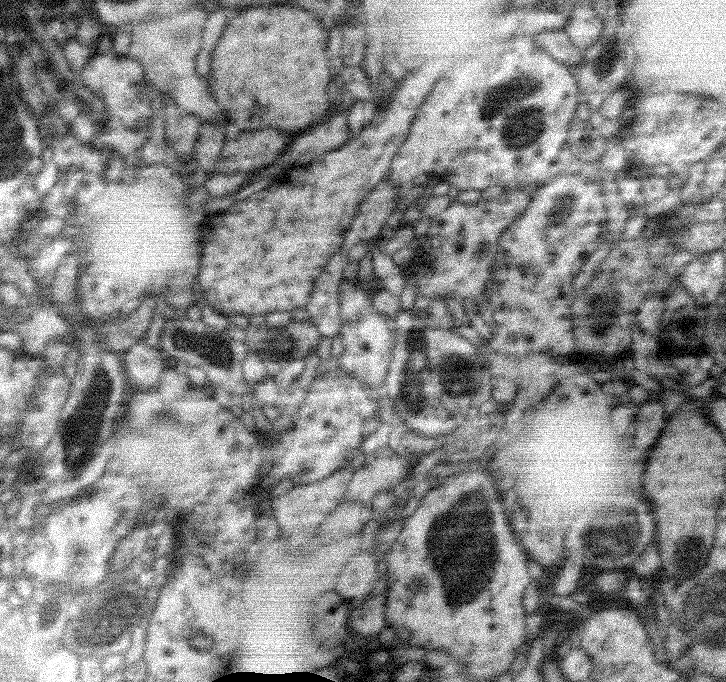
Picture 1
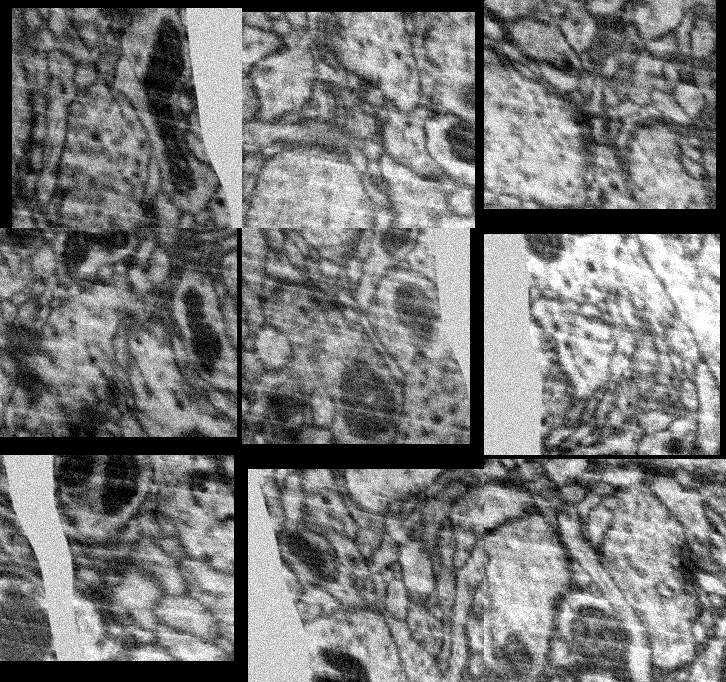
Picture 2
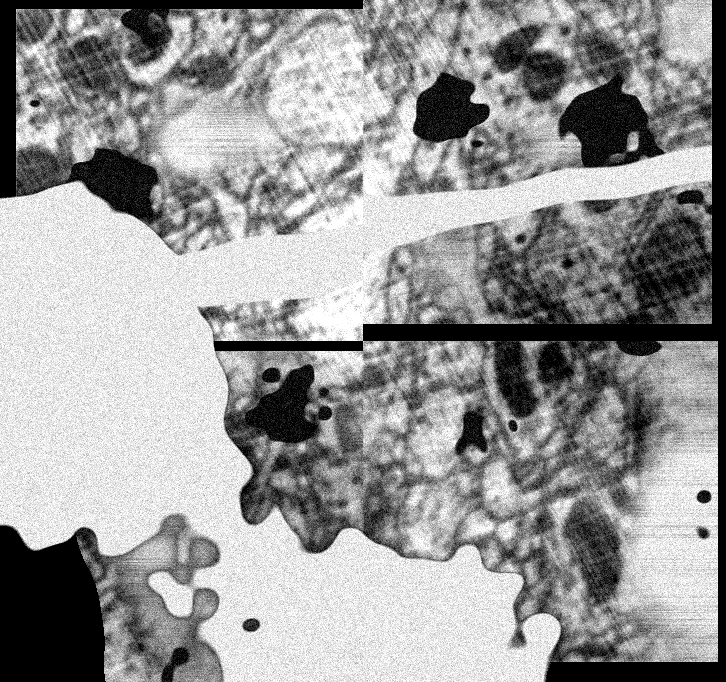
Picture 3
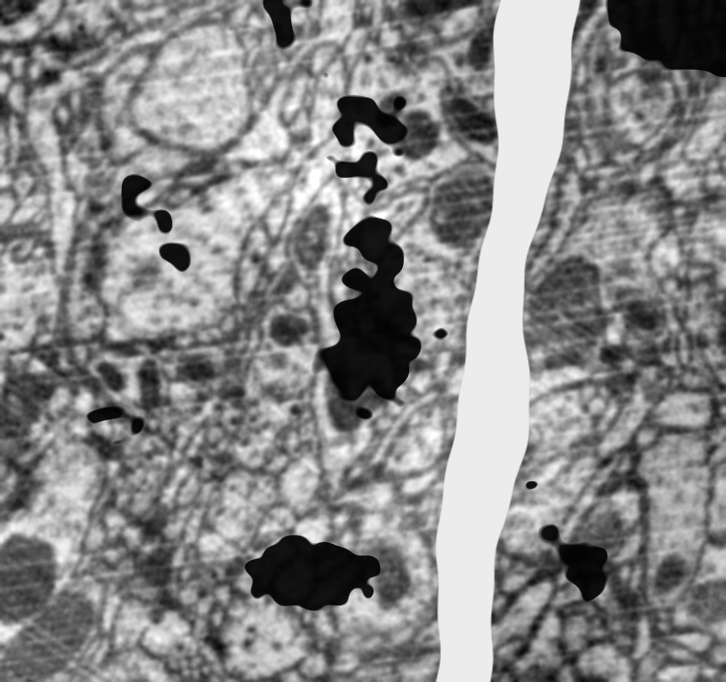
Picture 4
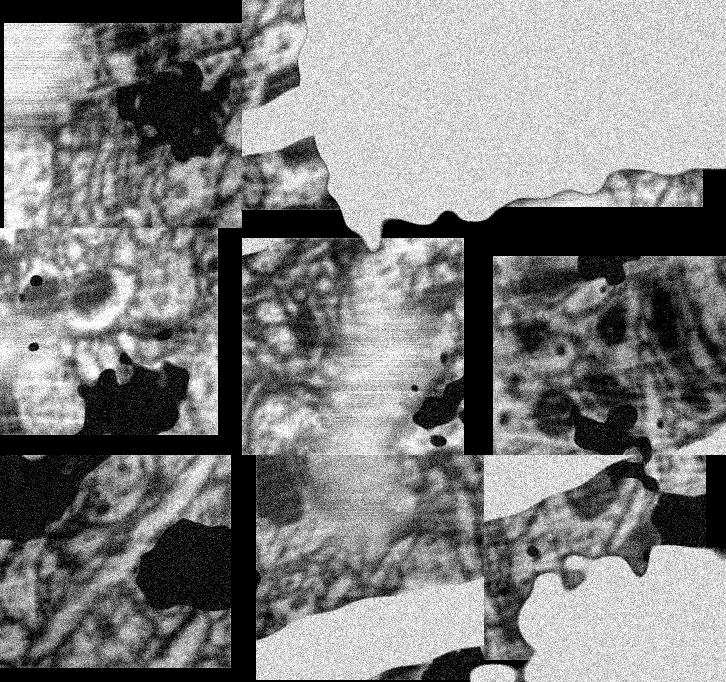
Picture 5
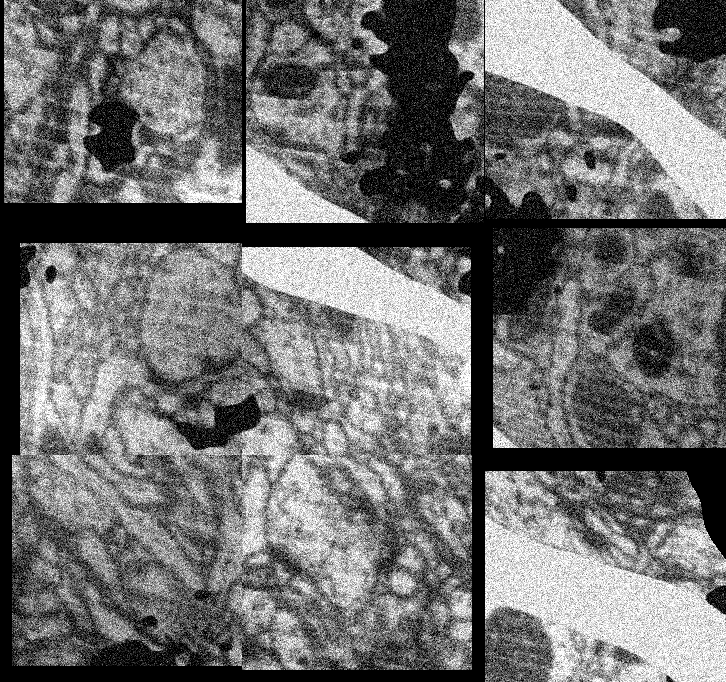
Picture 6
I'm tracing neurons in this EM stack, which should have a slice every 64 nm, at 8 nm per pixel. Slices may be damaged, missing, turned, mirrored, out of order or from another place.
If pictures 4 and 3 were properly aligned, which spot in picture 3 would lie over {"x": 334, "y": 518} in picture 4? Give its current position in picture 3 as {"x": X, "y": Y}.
{"x": 534, "y": 511}

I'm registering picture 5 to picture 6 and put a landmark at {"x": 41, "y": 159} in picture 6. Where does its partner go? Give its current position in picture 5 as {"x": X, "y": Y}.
{"x": 461, "y": 478}

